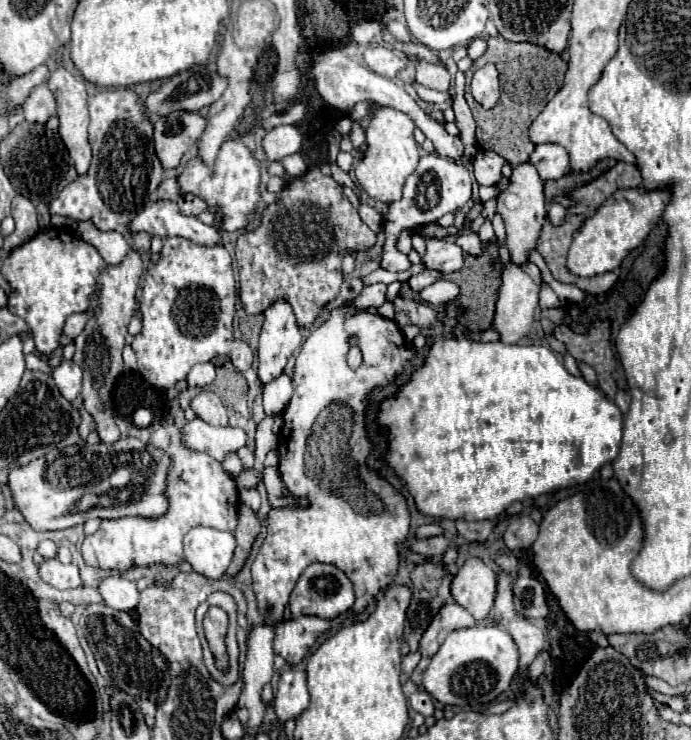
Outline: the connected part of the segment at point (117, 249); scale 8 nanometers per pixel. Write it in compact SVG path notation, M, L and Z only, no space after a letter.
M81 222L77 232L79 232L83 242L95 246L101 252L103 260L109 266L121 264L123 258L127 256L127 252L131 250L129 242L119 232L101 232L93 224L89 224L89 222Z

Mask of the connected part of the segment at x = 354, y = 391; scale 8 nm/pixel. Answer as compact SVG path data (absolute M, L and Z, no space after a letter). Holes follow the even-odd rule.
M347 306L335 310L323 326L311 330L311 334L307 336L307 340L299 350L291 376L293 396L287 408L283 410L283 428L279 432L279 458L281 458L279 474L281 482L287 488L287 494L291 498L305 498L309 504L271 508L267 520L267 538L251 566L253 590L259 614L265 618L265 624L275 628L273 638L275 654L285 658L289 664L299 664L307 656L311 646L317 642L317 638L331 626L327 620L317 616L299 616L285 620L283 610L289 602L293 584L309 564L327 562L341 568L349 576L355 588L355 604L351 608L353 614L361 614L369 606L369 602L377 596L377 592L391 586L397 576L399 544L407 540L411 528L411 514L407 510L409 506L405 496L399 494L399 490L391 486L387 480L383 480L373 468L365 466L369 452L373 450L373 442L371 438L367 438L365 430L365 410L367 410L367 396L371 394L371 390L377 386L387 386L389 378L403 374L405 364L413 358L415 354L407 348L405 336L393 320L387 320L371 312L353 314ZM353 334L359 338L359 346L363 352L363 364L357 370L351 370L347 366L347 350L349 350L347 338Z

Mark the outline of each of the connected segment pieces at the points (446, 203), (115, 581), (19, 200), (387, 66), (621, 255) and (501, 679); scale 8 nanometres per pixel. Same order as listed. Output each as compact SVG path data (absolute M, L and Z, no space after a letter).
M427 154L419 160L417 170L407 178L405 188L403 188L403 198L393 202L389 206L389 212L385 216L385 234L387 234L387 242L383 248L383 260L381 260L381 268L389 270L389 272L405 272L411 268L411 262L407 258L407 254L401 254L395 248L397 236L403 228L413 228L417 224L429 224L429 222L437 222L443 214L447 212L455 212L461 206L465 206L471 198L471 176L469 170L463 164L457 164L455 160L443 158L439 154Z
M121 576L105 578L99 590L101 590L101 596L105 598L105 604L115 610L135 610L139 604L139 590L135 582L125 580Z
M17 196L11 204L11 216L15 220L15 232L5 236L3 250L11 252L13 248L19 248L27 240L31 240L37 234L37 212L29 198Z
M369 44L363 52L363 62L373 72L387 76L387 78L393 78L403 68L405 58L395 56L395 52L391 48L385 48L379 44Z
M643 188L617 190L609 200L575 232L569 254L567 254L567 270L573 276L597 276L619 268L619 264L627 258L631 250L635 250L651 232L651 228L661 222L661 212L669 202L669 190L653 190L647 192Z
M473 626L451 632L423 674L423 688L441 704L487 706L503 694L519 670L519 650L509 632L497 626Z

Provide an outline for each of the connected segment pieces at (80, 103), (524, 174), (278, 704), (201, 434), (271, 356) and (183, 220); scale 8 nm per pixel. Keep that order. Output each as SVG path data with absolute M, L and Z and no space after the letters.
M59 68L51 74L53 78L49 78L47 86L51 88L51 92L57 98L57 118L59 118L59 134L69 150L69 156L75 162L75 168L79 174L85 174L89 170L91 164L91 148L89 148L89 140L87 140L87 126L89 126L89 110L87 110L87 90L85 90L85 80L75 78L73 74L69 74L67 70Z
M521 164L513 168L509 186L501 190L497 196L497 212L503 216L503 222L507 228L507 248L509 248L511 262L517 266L523 266L529 260L531 250L535 250L537 246L541 228L545 224L545 216L547 216L543 180L537 176L537 170L533 168L533 164Z
M285 670L281 672L279 686L275 692L275 714L281 722L295 720L305 708L309 706L309 692L307 692L307 676L301 670Z
M201 418L187 422L181 428L181 432L183 432L185 444L189 444L189 448L197 448L199 452L213 456L219 462L223 462L227 454L243 448L245 440L247 440L247 436L241 428L211 426L211 424L205 424Z
M285 300L273 304L265 312L265 324L259 340L259 368L261 384L267 384L283 374L289 356L301 344L301 330L297 328L293 310Z
M155 200L145 210L135 216L131 232L147 232L157 238L183 236L195 244L219 244L221 236L211 226L203 224L199 218L183 216L177 202Z

